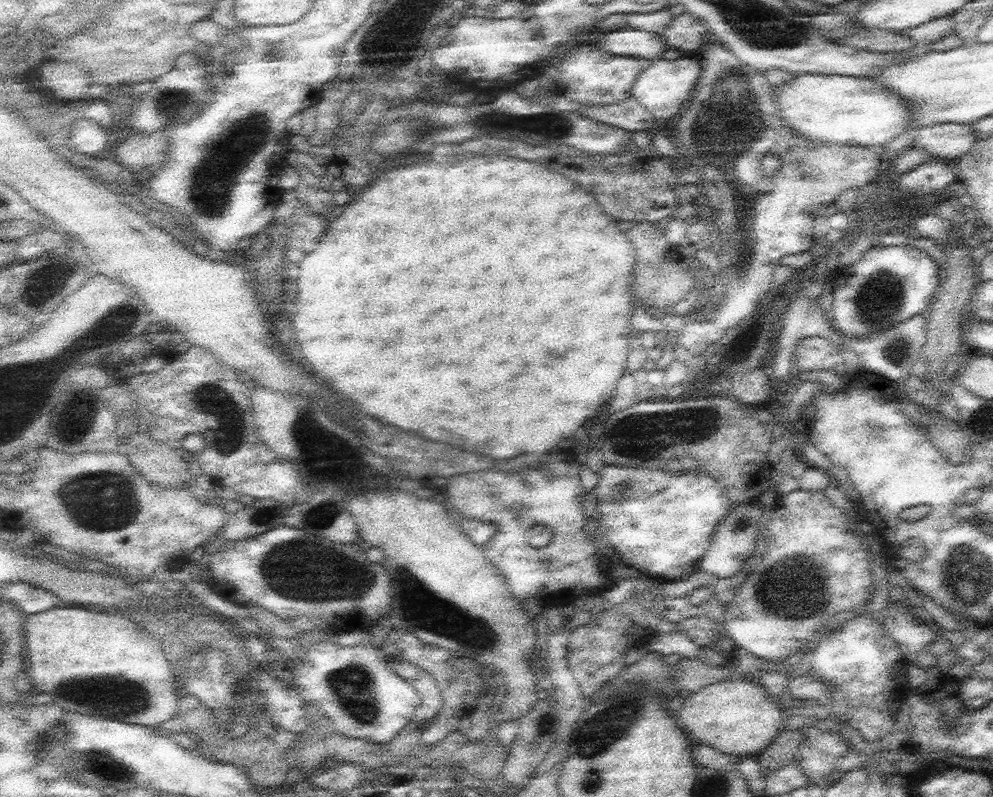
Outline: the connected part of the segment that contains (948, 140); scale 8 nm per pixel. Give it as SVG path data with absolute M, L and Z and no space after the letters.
M942 123L921 128L911 148L923 148L925 155L930 158L952 160L964 156L976 141L975 123Z

